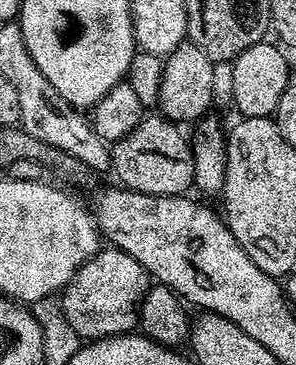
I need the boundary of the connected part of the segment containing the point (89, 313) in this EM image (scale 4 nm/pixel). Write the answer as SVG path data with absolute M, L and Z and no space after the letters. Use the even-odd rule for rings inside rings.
M104 246L78 269L74 278L70 278L70 282L62 289L59 301L66 314L66 322L74 326L74 334L78 334L81 341L104 340L107 336L123 336L131 333L137 327L144 304L144 295L149 287L148 271L141 264L134 262L134 258L130 258L130 254L126 254L120 248Z

